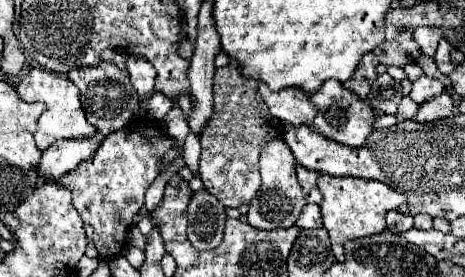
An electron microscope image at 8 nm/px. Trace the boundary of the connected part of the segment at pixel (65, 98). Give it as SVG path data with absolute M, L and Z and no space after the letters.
M31 67L29 73L25 77L21 77L17 81L17 93L21 95L21 99L25 103L35 103L35 101L43 101L47 105L47 109L43 111L43 115L39 117L37 123L37 131L35 131L35 143L39 147L39 151L45 151L53 141L57 139L71 139L71 137L91 137L97 129L85 119L81 101L79 101L79 89L75 87L75 83L63 75L55 75L49 73L41 67Z

